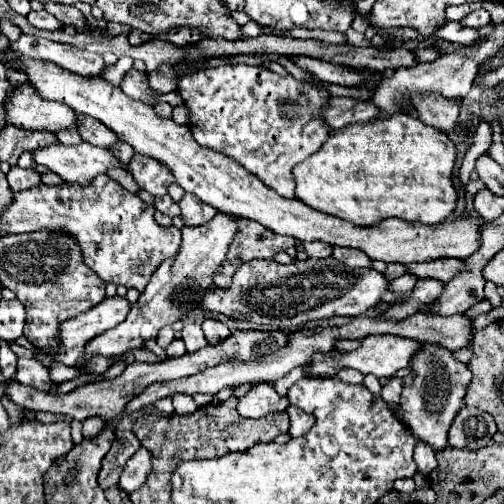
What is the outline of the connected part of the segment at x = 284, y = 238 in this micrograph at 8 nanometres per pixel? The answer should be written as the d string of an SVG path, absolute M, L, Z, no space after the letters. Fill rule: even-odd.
M238 219L238 237L234 237L234 245L230 245L226 265L214 275L214 283L220 289L226 289L240 263L248 263L254 259L272 261L276 253L286 251L292 245L296 245L296 239L290 235L278 235L258 221Z

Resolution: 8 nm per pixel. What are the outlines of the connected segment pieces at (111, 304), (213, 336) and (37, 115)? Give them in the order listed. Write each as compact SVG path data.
M114 295L106 297L90 311L66 321L66 325L62 325L62 349L54 351L58 361L68 367L74 367L84 357L86 343L92 341L98 333L120 325L126 319L128 311L130 301L126 297Z
M204 319L202 331L204 331L204 335L206 335L206 339L208 339L210 343L218 343L218 341L222 341L226 335L230 335L230 329L228 329L224 323L220 323L218 319Z
M32 85L12 89L6 101L8 123L24 129L44 129L58 133L62 129L78 129L78 115L58 101L46 101Z

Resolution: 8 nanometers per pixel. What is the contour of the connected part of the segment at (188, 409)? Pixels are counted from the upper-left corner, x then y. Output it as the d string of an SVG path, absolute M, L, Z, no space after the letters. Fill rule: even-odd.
M174 395L172 401L174 401L174 411L176 413L194 413L198 409L194 399L188 397L188 395Z

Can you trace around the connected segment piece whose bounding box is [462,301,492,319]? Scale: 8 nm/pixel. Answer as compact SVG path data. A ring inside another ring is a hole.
M478 301L478 303L474 303L470 309L466 309L462 315L464 315L464 317L470 317L470 319L476 319L478 315L482 315L482 313L486 313L486 311L490 311L490 309L492 309L490 303Z

